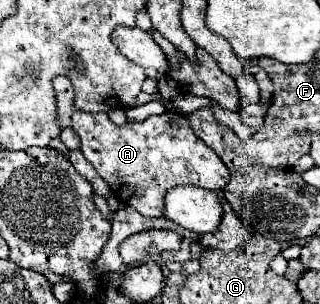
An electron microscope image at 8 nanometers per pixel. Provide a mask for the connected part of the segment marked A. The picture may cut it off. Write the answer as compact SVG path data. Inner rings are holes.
M66 75L54 77L52 89L56 93L58 125L78 133L82 155L94 165L114 195L142 215L164 217L164 197L172 187L196 185L220 191L226 185L228 169L224 163L216 163L216 153L196 137L186 115L166 111L140 123L124 123L118 127L106 113L82 113L82 109L74 105L74 89Z

